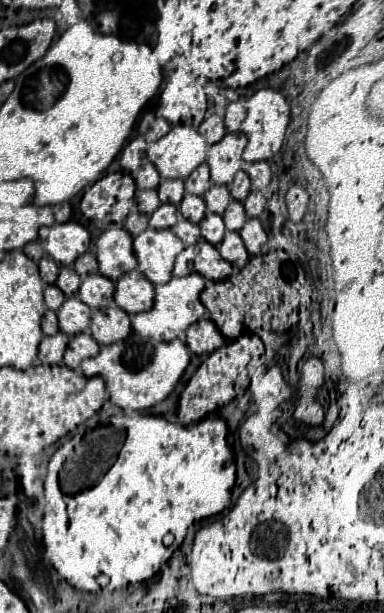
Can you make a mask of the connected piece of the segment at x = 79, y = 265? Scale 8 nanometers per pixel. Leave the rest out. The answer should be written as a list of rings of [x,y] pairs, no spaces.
[[[92,251],[80,255],[80,259],[76,259],[76,263],[72,265],[72,269],[84,277],[84,275],[90,275],[90,273],[96,273],[98,271],[98,263],[96,263],[96,255]]]

